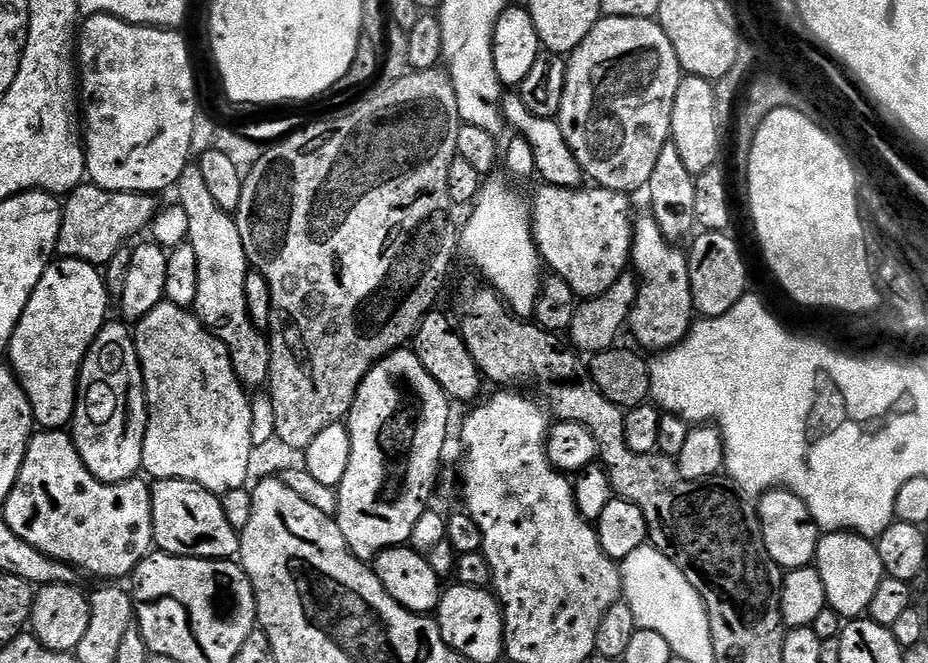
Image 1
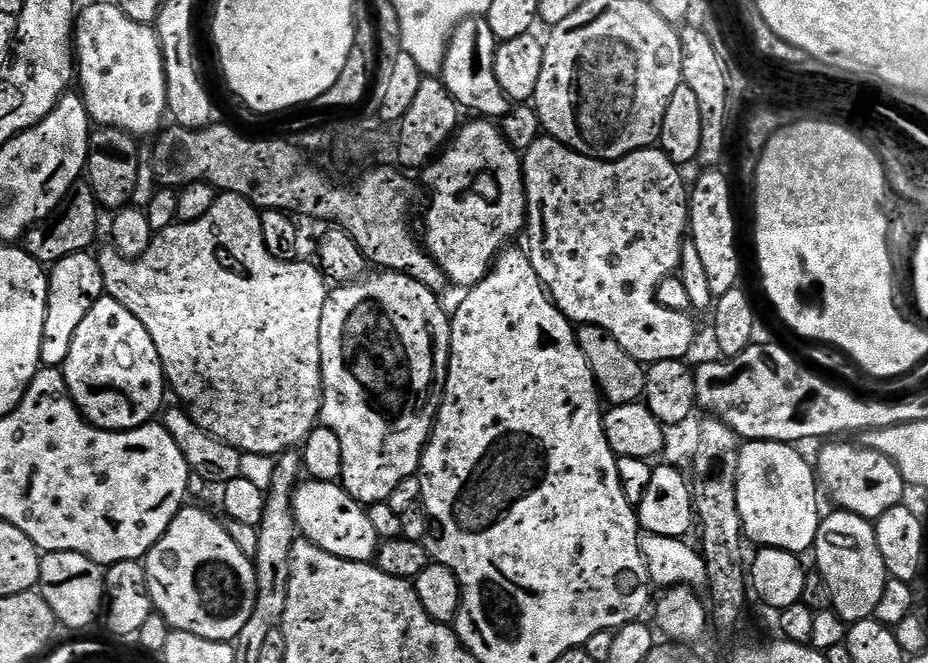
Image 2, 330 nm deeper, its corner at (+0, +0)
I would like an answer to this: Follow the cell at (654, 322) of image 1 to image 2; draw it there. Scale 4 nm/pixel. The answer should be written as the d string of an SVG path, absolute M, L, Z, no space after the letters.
M542 134L522 154L524 192L527 195L527 218L525 221L524 236L528 238L526 251L528 260L534 266L535 273L547 290L555 306L573 325L593 324L606 330L634 358L642 365L657 364L667 360L684 360L690 350L690 344L698 331L698 325L691 320L688 312L666 310L656 301L656 290L663 280L673 275L680 267L682 250L686 241L686 233L690 224L688 219L689 189L684 188L684 180L680 177L681 169L659 147L653 146L632 152L618 160L600 160L588 155L578 154L573 148L567 148L547 134Z

